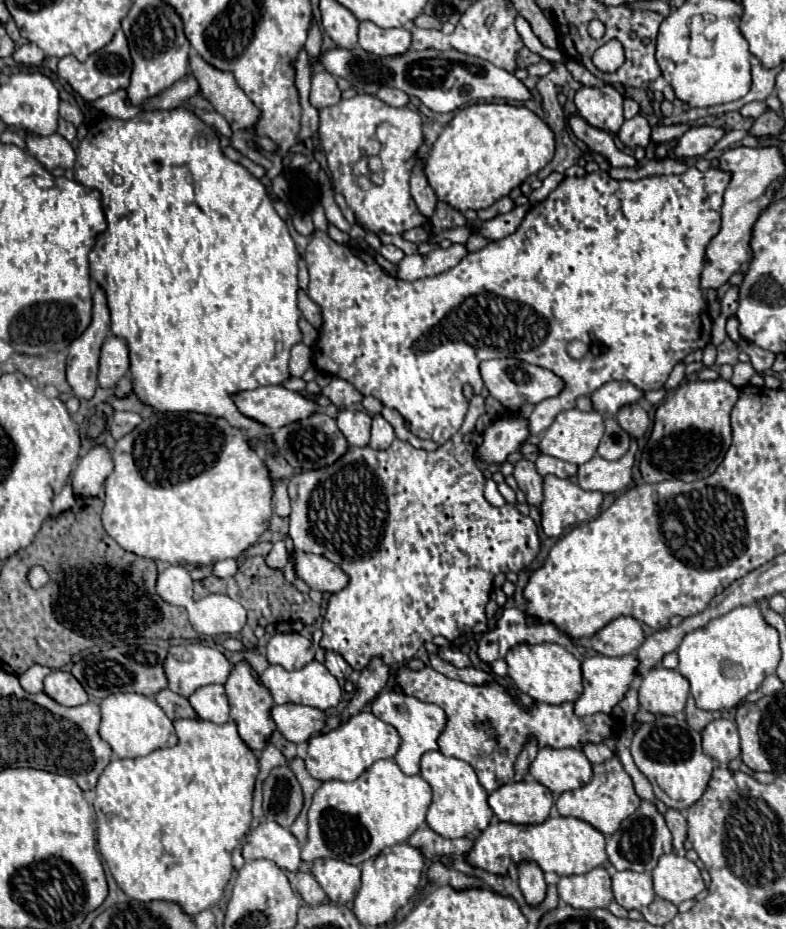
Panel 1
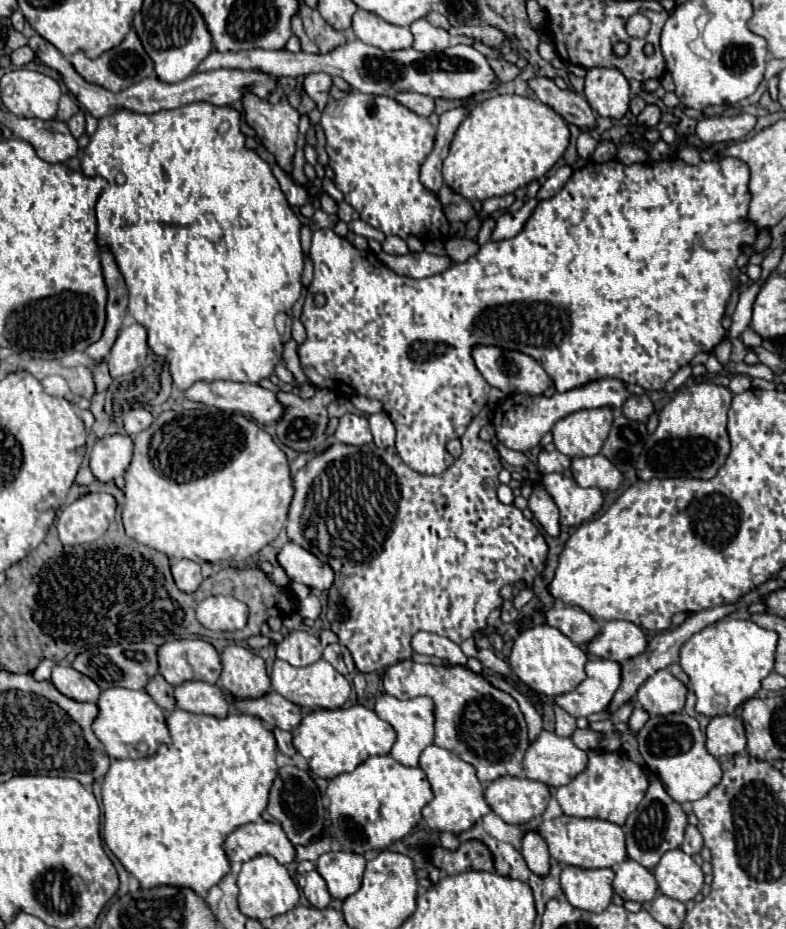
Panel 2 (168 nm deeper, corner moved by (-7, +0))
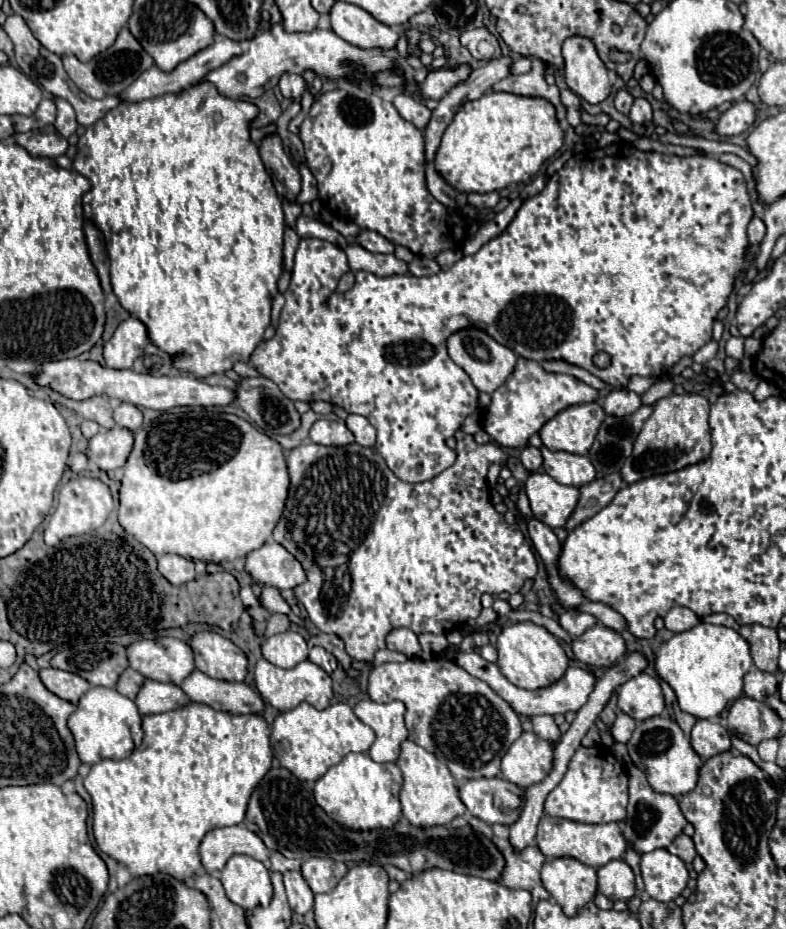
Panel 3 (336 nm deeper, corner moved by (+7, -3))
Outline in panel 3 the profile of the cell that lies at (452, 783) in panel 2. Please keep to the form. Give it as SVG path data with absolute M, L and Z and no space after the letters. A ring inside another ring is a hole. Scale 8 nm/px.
M405 740L401 744L401 754L395 760L403 774L403 786L399 790L399 800L403 808L403 816L417 826L437 826L449 824L453 818L465 814L465 804L461 804L457 796L457 782L453 780L449 768L439 762L431 752L421 748L419 744Z

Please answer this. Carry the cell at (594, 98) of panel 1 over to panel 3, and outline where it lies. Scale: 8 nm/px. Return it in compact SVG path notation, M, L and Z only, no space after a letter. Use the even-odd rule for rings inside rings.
M569 36L563 42L563 60L565 82L577 96L589 104L599 104L609 96L611 84L607 78L607 68L589 38Z

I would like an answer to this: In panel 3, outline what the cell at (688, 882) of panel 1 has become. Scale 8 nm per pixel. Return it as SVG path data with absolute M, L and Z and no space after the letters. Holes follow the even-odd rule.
M663 848L641 856L641 876L645 892L659 902L675 900L689 880L683 860Z

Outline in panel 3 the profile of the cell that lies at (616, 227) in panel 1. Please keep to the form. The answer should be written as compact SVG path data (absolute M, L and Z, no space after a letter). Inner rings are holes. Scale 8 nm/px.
M619 140L605 148L577 152L565 162L565 166L561 170L557 170L547 180L545 188L537 196L527 198L521 204L519 212L515 214L511 224L505 228L505 232L501 232L499 236L489 240L477 254L463 256L449 270L441 270L435 276L417 278L417 276L403 274L403 276L379 278L369 272L357 272L353 288L341 294L341 292L337 292L337 282L349 270L345 252L325 240L303 238L299 242L299 248L295 254L291 284L285 290L285 306L281 310L277 332L271 340L259 342L259 346L251 354L251 364L261 376L275 380L275 384L281 388L281 392L289 400L303 400L303 402L325 400L335 406L341 406L349 414L353 412L353 414L365 416L377 430L375 448L383 456L383 460L387 462L391 472L405 482L425 482L425 480L435 478L437 474L441 474L455 462L457 454L455 454L455 450L451 450L445 444L445 440L451 438L461 428L463 420L477 410L479 390L472 384L466 372L451 362L447 348L445 348L447 338L453 332L457 332L469 324L475 324L475 326L483 328L485 332L489 332L489 336L493 336L497 342L505 344L507 348L511 348L515 354L519 354L523 358L565 360L569 364L589 370L593 376L601 378L607 386L613 386L613 388L623 388L633 374L651 376L651 378L665 376L671 370L671 366L677 364L683 356L693 356L703 344L707 344L711 340L711 328L717 318L717 312L723 306L727 306L727 298L733 292L735 278L739 276L743 262L745 262L745 254L749 250L747 224L751 218L753 218L753 208L751 208L749 192L745 188L743 174L737 168L723 164L713 156L679 158L679 156L667 156L667 154L659 154L659 152L641 152L641 150L633 148L631 142L625 142L625 140ZM601 350L611 356L611 366L605 370L595 368L593 360L591 360Z

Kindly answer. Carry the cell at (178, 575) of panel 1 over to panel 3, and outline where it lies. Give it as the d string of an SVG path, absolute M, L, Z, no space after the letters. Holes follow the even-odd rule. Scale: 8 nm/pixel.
M165 554L159 558L159 572L171 582L171 584L185 584L185 582L191 582L197 572L193 568L193 562L183 558L183 556L177 556L177 554Z

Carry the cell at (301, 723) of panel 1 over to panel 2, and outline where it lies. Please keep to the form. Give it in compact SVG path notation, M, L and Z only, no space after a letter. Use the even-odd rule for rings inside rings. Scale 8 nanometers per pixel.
M271 691L261 699L255 701L235 701L233 697L229 697L231 707L239 709L241 713L247 715L257 715L263 721L267 721L273 727L279 727L283 731L295 731L303 719L303 711L299 705L287 701L285 697L281 697L279 693Z

